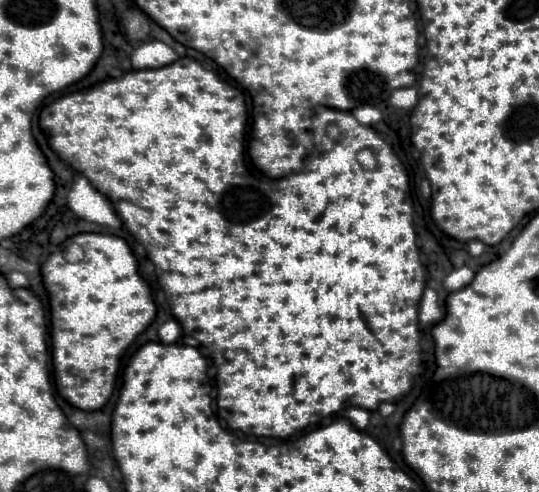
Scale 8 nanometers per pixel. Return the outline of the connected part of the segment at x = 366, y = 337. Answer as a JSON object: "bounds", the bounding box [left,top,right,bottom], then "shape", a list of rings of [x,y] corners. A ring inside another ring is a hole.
{"bounds":[39,58,425,439],"shape":[[[179,58],[165,68],[131,70],[121,78],[105,80],[89,90],[61,96],[41,110],[39,128],[47,136],[49,148],[79,174],[83,174],[103,196],[107,196],[123,226],[147,250],[149,260],[159,270],[159,284],[167,294],[173,318],[181,324],[183,334],[193,336],[203,348],[207,348],[217,370],[217,416],[225,420],[231,430],[241,430],[243,434],[257,438],[273,436],[275,439],[286,439],[295,435],[297,430],[303,430],[305,426],[333,416],[349,406],[377,410],[379,402],[395,402],[409,392],[413,374],[417,376],[421,372],[417,304],[425,286],[425,268],[419,262],[419,250],[415,246],[412,194],[407,172],[391,146],[387,146],[373,128],[361,126],[351,112],[333,112],[331,108],[323,108],[313,116],[309,128],[315,146],[311,156],[317,157],[308,160],[308,172],[293,172],[281,180],[265,180],[265,184],[261,184],[263,178],[253,178],[241,160],[245,120],[247,108],[241,90],[221,82],[197,60]],[[203,136],[209,136],[207,144],[201,140]],[[365,148],[375,152],[377,168],[373,170],[367,170],[357,162],[357,154]]]}

